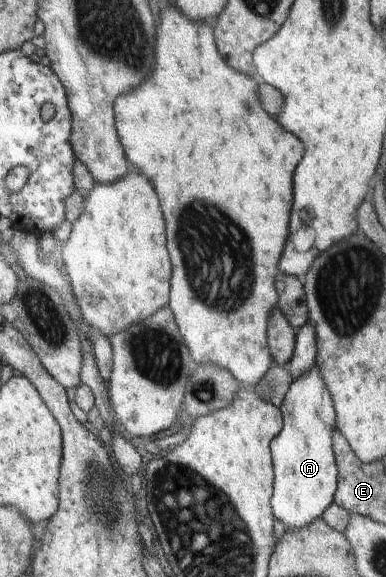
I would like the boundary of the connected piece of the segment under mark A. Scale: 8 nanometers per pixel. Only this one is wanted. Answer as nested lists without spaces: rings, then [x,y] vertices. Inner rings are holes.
[[[306,322],[293,333],[294,354],[288,362],[292,380],[279,406],[282,428],[269,444],[273,468],[270,510],[284,528],[298,530],[320,518],[326,507],[333,502],[338,478],[332,452],[335,414],[330,394],[315,364],[314,330],[310,322]]]

